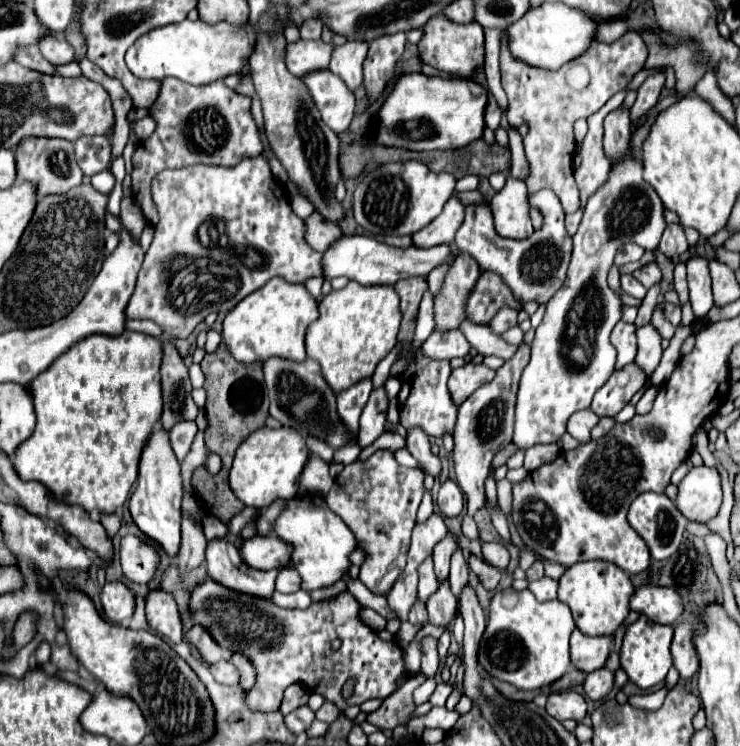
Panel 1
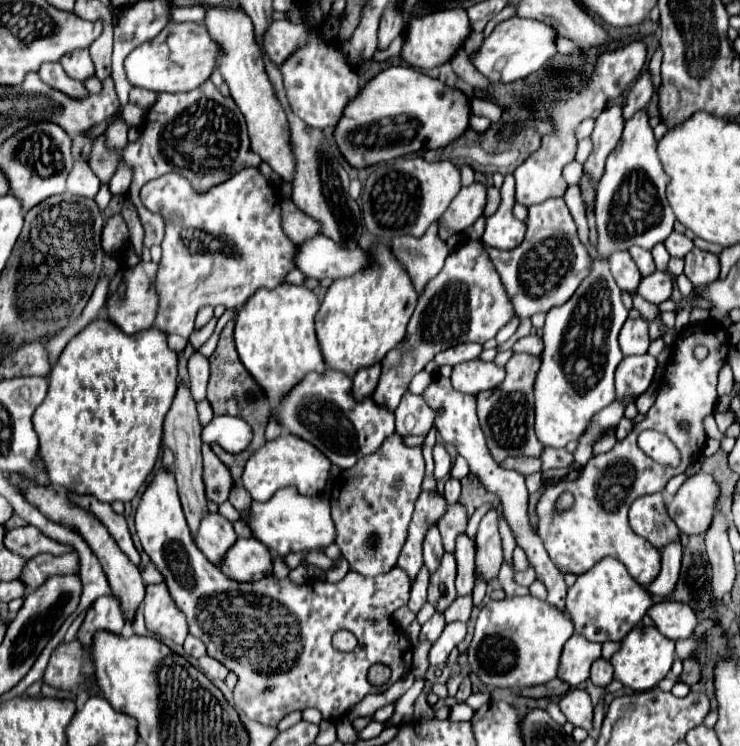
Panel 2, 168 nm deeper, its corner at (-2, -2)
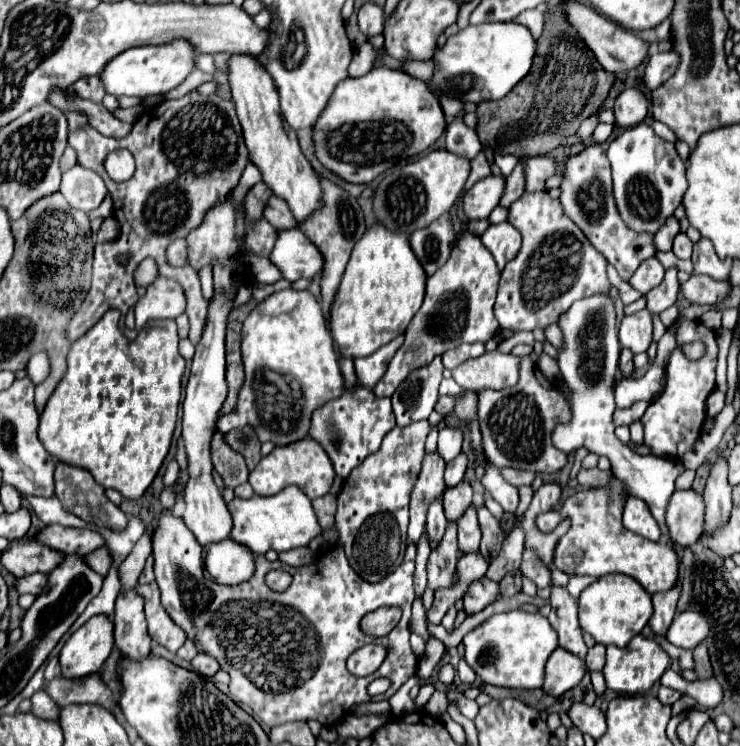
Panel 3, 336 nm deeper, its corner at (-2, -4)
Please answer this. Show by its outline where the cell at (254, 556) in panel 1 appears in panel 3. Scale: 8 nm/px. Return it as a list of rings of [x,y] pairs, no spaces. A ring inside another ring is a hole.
[[[221,540],[203,548],[203,564],[209,580],[217,584],[241,584],[255,572],[253,554],[233,540]]]

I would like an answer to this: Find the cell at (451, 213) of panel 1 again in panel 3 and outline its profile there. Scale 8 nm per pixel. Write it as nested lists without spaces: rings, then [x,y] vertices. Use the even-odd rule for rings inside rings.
[[[505,176],[481,178],[473,184],[473,188],[465,194],[465,214],[469,220],[489,218],[491,210],[499,204],[505,190]]]

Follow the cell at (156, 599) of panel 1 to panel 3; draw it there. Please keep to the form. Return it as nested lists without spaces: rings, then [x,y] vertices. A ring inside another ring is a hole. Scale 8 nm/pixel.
[[[149,582],[149,584],[139,584],[135,590],[145,600],[145,618],[151,638],[157,644],[165,646],[169,652],[177,652],[185,644],[187,636],[177,624],[173,624],[173,620],[163,610],[159,602],[159,586],[155,582]]]

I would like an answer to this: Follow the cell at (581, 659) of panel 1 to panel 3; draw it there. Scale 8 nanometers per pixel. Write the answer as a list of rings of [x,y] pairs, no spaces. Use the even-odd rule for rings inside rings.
[[[557,648],[549,660],[547,660],[547,672],[543,682],[543,692],[549,696],[561,696],[567,690],[575,688],[583,678],[583,662],[573,656],[571,652],[565,652],[563,648]]]

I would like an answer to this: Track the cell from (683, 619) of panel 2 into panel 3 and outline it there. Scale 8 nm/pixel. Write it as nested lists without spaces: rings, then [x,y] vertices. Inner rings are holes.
[[[685,610],[675,616],[671,630],[667,632],[667,640],[679,648],[693,650],[699,642],[703,642],[709,634],[709,624],[705,616],[699,616],[699,612]]]

